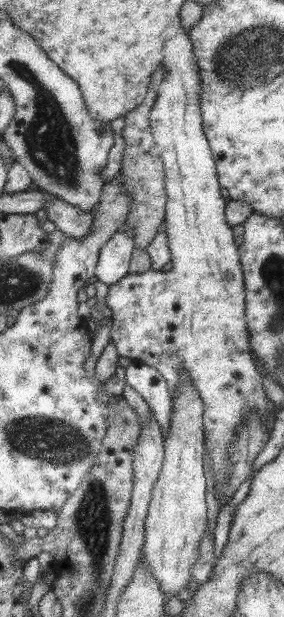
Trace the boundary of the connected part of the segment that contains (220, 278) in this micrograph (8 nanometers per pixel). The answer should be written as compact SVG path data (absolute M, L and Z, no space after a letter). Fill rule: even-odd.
M182 25L176 29L176 33L166 41L164 49L162 49L162 55L160 55L159 63L155 65L155 71L164 72L164 81L158 88L156 101L153 108L150 110L149 115L149 130L154 138L154 143L159 150L159 156L161 157L164 166L165 175L165 190L166 190L166 205L165 205L165 233L167 234L167 241L170 252L172 253L172 270L170 272L144 272L138 274L127 274L123 279L120 279L118 283L109 286L109 293L107 296L107 307L113 313L111 328L110 328L110 341L117 349L117 357L126 357L132 362L137 361L144 363L154 369L156 369L164 380L167 382L169 390L173 394L176 387L180 385L180 377L182 375L188 375L192 379L194 387L198 387L200 395L204 400L204 425L207 430L207 444L209 453L209 461L214 471L214 481L216 499L222 509L223 506L228 505L232 497L221 497L223 487L227 484L227 477L229 471L232 469L232 465L229 465L227 461L227 453L230 451L229 445L233 442L235 431L239 421L241 420L241 413L244 410L256 410L262 417L265 417L265 424L267 424L266 413L266 395L264 395L264 387L262 387L261 375L258 375L256 371L256 365L252 363L252 357L250 357L250 345L248 343L248 329L246 329L247 317L244 317L244 277L242 277L243 271L243 259L240 258L240 251L238 247L234 245L234 235L232 235L232 227L228 225L227 215L224 215L224 209L226 207L226 201L222 199L220 195L220 187L218 187L218 180L216 179L217 165L214 163L215 156L212 153L210 142L207 140L206 131L203 129L203 116L201 109L201 73L199 70L199 64L196 61L194 54L194 45L191 41L189 34L184 31Z

